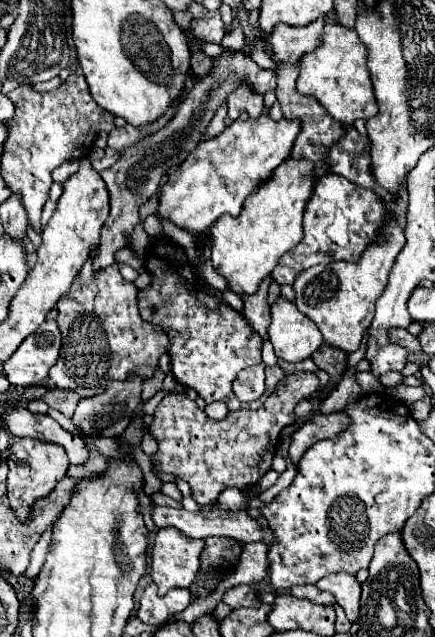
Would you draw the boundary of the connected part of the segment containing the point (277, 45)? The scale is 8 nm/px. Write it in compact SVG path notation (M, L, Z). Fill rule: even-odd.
M319 18L303 28L291 28L289 24L277 24L271 36L263 36L263 40L271 44L273 60L277 64L297 64L301 54L307 54L319 46L323 22L325 20Z

